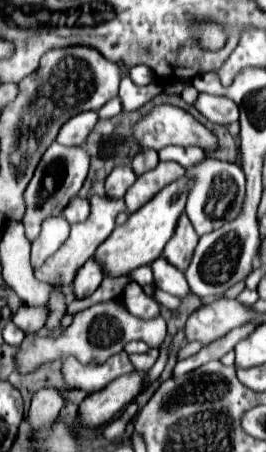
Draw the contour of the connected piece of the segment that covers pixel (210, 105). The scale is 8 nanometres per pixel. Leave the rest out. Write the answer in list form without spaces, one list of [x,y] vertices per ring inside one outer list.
[[[199,94],[195,100],[195,108],[215,124],[231,124],[240,117],[239,106],[225,96],[211,96]]]

